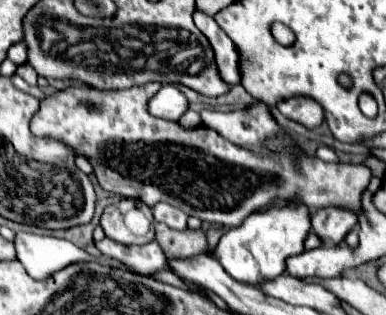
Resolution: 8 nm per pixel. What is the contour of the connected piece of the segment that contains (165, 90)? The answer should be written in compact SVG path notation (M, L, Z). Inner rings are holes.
M162 85L162 89L150 99L148 109L154 117L168 119L168 121L178 121L186 111L188 111L188 99L186 95L178 89L178 85Z

